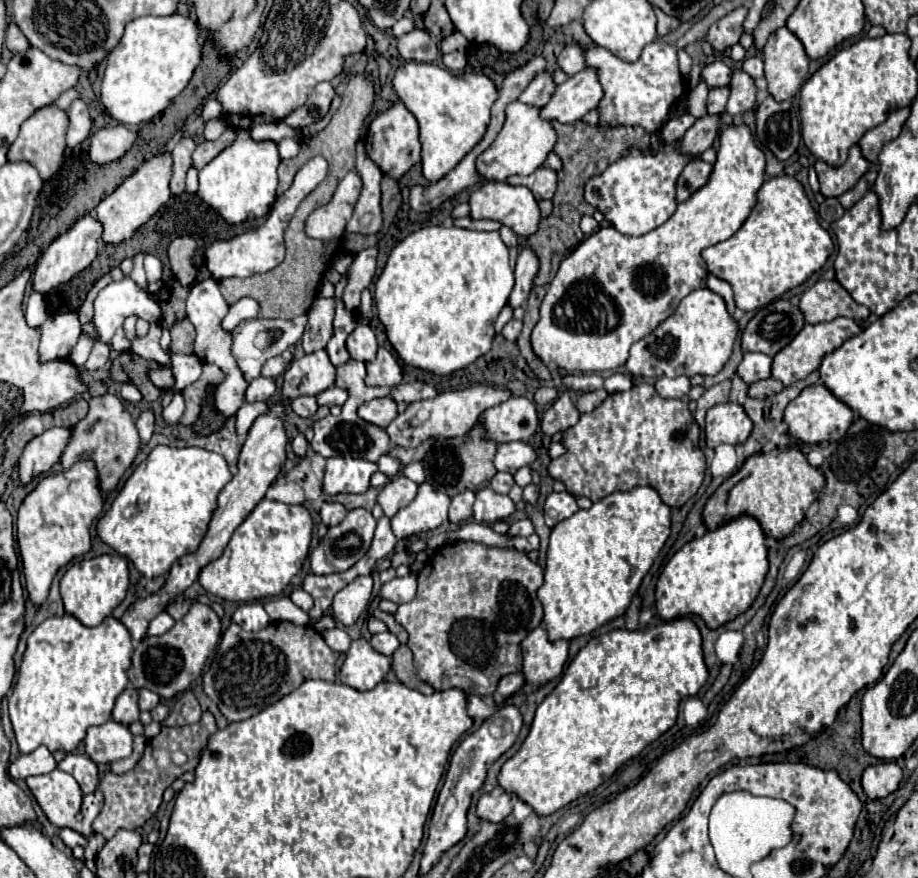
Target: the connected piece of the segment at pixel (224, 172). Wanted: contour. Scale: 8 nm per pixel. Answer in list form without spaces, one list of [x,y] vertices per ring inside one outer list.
[[[236,129],[234,133],[236,139],[232,145],[216,155],[204,169],[200,169],[198,197],[214,207],[228,223],[242,223],[246,219],[262,217],[275,202],[280,155],[278,143],[274,141],[254,141],[246,129]]]

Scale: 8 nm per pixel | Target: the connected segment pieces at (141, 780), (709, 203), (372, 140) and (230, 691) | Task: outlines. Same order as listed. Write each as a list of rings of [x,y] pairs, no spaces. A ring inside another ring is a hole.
[[[204,711],[202,719],[194,725],[174,727],[174,729],[162,727],[160,735],[156,735],[154,739],[150,739],[146,743],[142,759],[128,773],[116,775],[116,773],[108,771],[98,785],[98,789],[104,793],[104,807],[92,823],[94,833],[100,833],[106,839],[110,839],[118,829],[138,829],[138,827],[142,827],[156,813],[158,805],[162,803],[162,793],[166,791],[166,787],[170,787],[180,773],[196,769],[198,759],[200,759],[202,751],[206,749],[210,735],[214,735],[216,731],[218,731],[218,727],[216,727],[214,715],[210,711]],[[178,749],[182,753],[186,753],[186,757],[188,757],[188,761],[184,765],[174,765],[174,761],[172,761],[172,753],[178,751]]]
[[[726,125],[720,131],[716,153],[718,157],[708,183],[690,199],[680,203],[676,213],[664,225],[640,237],[622,235],[614,227],[600,227],[560,263],[560,269],[540,305],[540,321],[531,333],[532,349],[544,365],[556,365],[568,373],[614,371],[626,363],[632,343],[652,333],[658,323],[670,317],[688,293],[706,285],[708,267],[700,251],[730,239],[742,227],[754,209],[758,191],[766,179],[766,155],[760,147],[756,147],[748,125]]]
[[[396,103],[378,117],[372,119],[366,135],[366,153],[370,159],[390,177],[400,179],[414,163],[420,161],[420,141],[418,141],[418,121],[406,109],[404,103]]]
[[[276,621],[258,633],[248,633],[232,623],[222,635],[210,669],[204,673],[204,691],[228,721],[242,721],[292,693],[302,681],[334,681],[336,655],[314,627]]]

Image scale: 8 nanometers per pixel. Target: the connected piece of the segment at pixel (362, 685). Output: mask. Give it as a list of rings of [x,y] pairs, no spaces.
[[[366,639],[352,641],[344,665],[340,667],[342,683],[358,691],[376,687],[390,669],[390,657],[378,653]]]

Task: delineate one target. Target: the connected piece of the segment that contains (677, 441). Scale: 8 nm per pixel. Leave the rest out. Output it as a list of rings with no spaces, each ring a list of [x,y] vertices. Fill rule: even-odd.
[[[640,383],[624,393],[608,395],[598,409],[584,413],[574,427],[566,429],[562,443],[568,451],[550,463],[548,473],[554,473],[554,479],[564,481],[572,495],[586,495],[592,501],[616,491],[630,491],[640,485],[650,485],[660,493],[666,505],[680,507],[698,491],[704,479],[706,459],[698,447],[698,435],[698,425],[682,399],[664,399],[656,393],[654,385]]]

